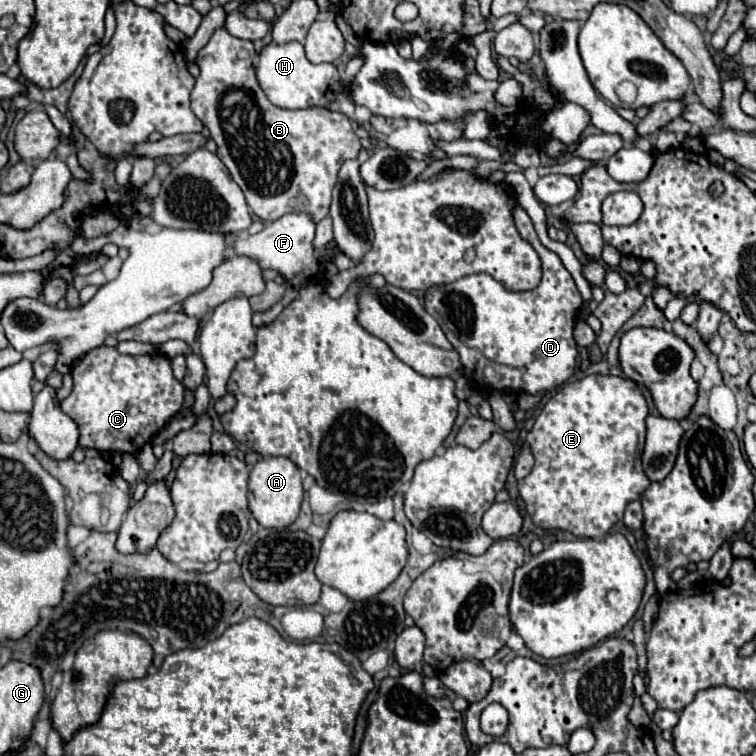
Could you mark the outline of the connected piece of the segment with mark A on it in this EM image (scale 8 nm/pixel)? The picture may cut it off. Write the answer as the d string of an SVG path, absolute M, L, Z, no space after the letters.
M274 456L270 460L260 460L260 462L256 462L256 466L250 472L248 492L250 492L248 494L250 512L258 520L260 526L276 528L276 530L288 528L298 516L302 496L304 496L300 470L290 458L284 458L284 456Z

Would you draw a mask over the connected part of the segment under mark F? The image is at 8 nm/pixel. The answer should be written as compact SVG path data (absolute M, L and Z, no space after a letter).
M304 212L302 214L284 214L284 218L270 222L260 234L234 240L232 248L240 256L258 260L262 268L278 270L286 280L298 272L304 272L306 276L316 276L320 272L320 264L316 264L316 260L310 258L310 252L314 250L314 246L312 246L314 234L316 234L316 222L312 220L310 214L304 214Z

